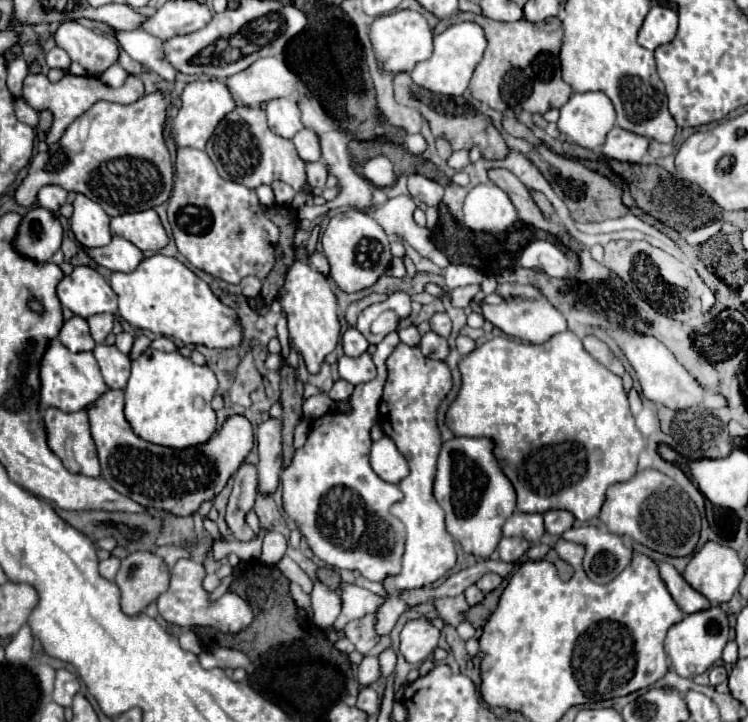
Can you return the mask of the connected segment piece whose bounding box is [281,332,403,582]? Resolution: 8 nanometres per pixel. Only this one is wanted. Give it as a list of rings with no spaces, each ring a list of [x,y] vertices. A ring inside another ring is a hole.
[[[398,332],[387,334],[383,342],[377,344],[377,352],[373,354],[373,360],[379,368],[377,378],[373,382],[355,386],[355,392],[349,398],[349,412],[327,412],[321,418],[313,420],[305,446],[295,452],[291,464],[281,474],[285,512],[297,522],[299,530],[307,538],[315,556],[335,568],[359,570],[361,576],[373,582],[383,582],[387,576],[397,576],[401,572],[401,558],[403,558],[403,524],[389,512],[393,504],[403,500],[403,492],[395,484],[379,480],[379,476],[375,476],[373,468],[369,466],[369,450],[373,442],[371,428],[377,424],[377,412],[379,412],[377,406],[387,376],[385,360],[397,344],[399,344]]]

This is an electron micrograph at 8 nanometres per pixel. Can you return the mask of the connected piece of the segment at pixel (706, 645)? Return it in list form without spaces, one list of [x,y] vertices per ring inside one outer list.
[[[711,604],[711,608],[705,608],[703,612],[685,614],[685,618],[675,624],[665,638],[665,650],[671,656],[671,664],[679,676],[697,676],[703,674],[707,668],[711,668],[719,658],[729,640],[729,620],[721,606]]]

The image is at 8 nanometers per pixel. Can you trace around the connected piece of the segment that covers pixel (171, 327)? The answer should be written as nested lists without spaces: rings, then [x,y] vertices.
[[[155,254],[151,258],[145,258],[139,268],[131,274],[113,272],[111,276],[111,288],[119,296],[119,314],[123,320],[127,320],[131,326],[149,330],[153,334],[163,334],[169,338],[175,338],[181,344],[203,344],[207,348],[239,348],[243,344],[243,326],[239,322],[239,316],[233,308],[225,306],[205,284],[197,274],[193,274],[183,262],[177,258],[169,258],[163,254]]]

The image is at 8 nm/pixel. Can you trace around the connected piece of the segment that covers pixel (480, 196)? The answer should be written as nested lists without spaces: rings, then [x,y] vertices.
[[[491,182],[469,190],[463,214],[463,224],[475,232],[503,232],[517,220],[517,210],[509,196]]]

